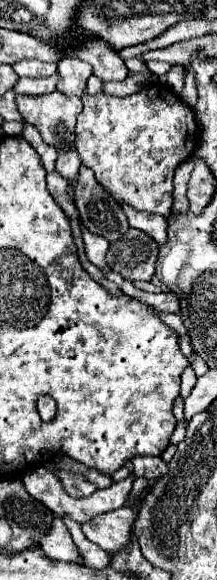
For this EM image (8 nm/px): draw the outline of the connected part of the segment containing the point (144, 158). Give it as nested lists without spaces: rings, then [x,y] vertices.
[[[150,85],[134,95],[84,95],[84,111],[76,121],[76,149],[82,165],[90,167],[98,183],[122,205],[130,203],[138,211],[170,215],[174,169],[196,151],[198,121],[170,87]]]

